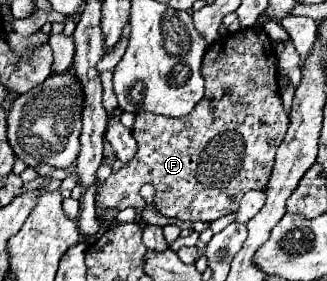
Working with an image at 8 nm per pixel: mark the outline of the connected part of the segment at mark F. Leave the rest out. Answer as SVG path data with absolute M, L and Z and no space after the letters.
M261 26L239 30L213 42L203 58L201 72L205 78L205 96L201 98L201 102L191 110L191 114L183 118L157 116L145 110L137 114L133 136L139 144L139 150L129 164L121 166L119 172L111 174L105 180L97 196L97 208L107 206L125 210L133 206L137 212L141 212L145 208L145 200L139 190L143 184L153 184L153 206L161 214L177 218L181 222L213 222L229 212L235 212L245 192L263 188L267 184L267 178L271 176L277 148L283 142L289 126L289 118L287 114L283 114L279 96L277 59L271 48L271 40L261 30Z

